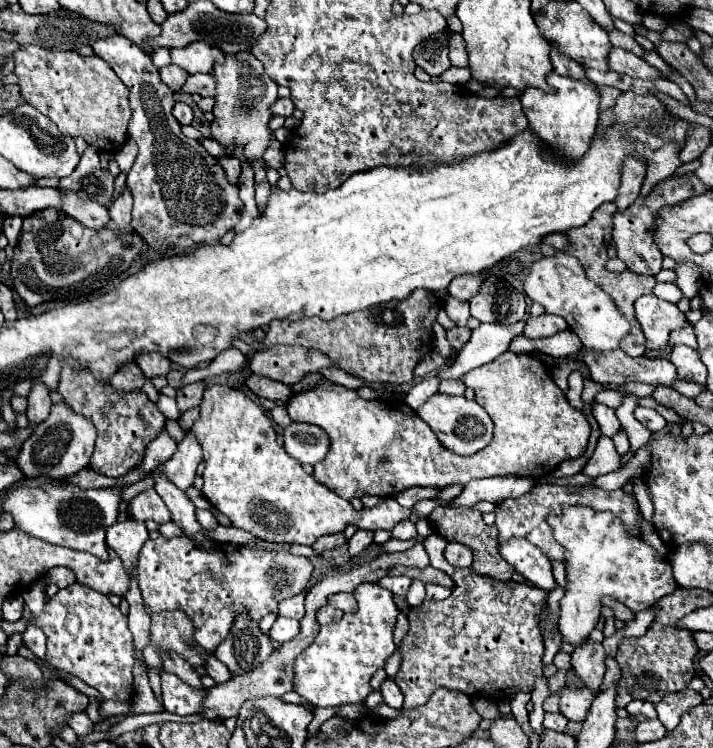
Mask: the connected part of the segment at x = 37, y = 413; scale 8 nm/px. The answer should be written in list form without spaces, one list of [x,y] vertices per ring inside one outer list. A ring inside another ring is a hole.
[[[36,382],[28,394],[28,408],[26,408],[26,416],[30,422],[40,424],[48,418],[50,414],[50,390],[46,388],[46,384]]]

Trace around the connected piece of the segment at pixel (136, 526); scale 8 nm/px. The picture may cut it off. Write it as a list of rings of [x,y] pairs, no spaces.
[[[132,518],[116,522],[106,530],[106,544],[118,552],[122,562],[128,566],[128,572],[132,572],[138,552],[146,540],[148,540],[146,524]]]

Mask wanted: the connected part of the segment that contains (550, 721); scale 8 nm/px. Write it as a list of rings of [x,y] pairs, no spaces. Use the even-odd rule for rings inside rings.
[[[550,712],[544,714],[544,728],[548,728],[548,730],[564,732],[566,724],[568,724],[568,720],[562,714],[550,714]]]

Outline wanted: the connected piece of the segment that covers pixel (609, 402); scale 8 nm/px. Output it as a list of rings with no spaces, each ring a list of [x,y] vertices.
[[[602,390],[602,392],[598,392],[598,394],[596,394],[596,402],[606,404],[606,406],[610,406],[610,408],[620,406],[622,398],[624,398],[624,394],[622,394],[622,392],[618,392],[618,390]]]

